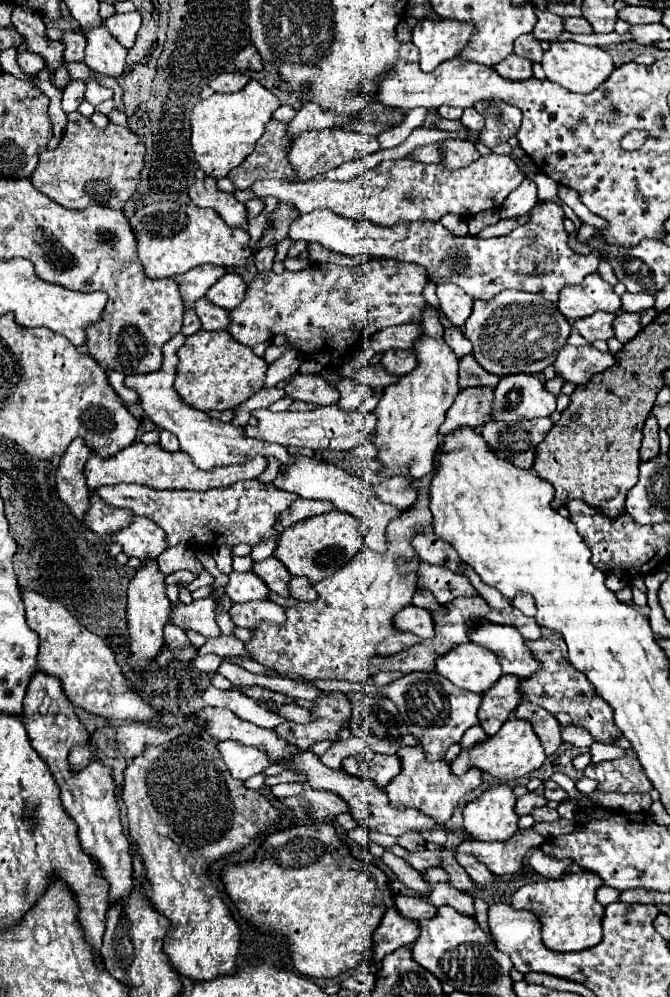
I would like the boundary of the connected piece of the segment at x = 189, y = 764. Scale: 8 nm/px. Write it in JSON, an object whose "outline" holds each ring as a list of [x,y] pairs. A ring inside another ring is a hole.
{"outline":[[[180,737],[178,741],[170,741],[168,747],[146,747],[146,753],[136,757],[124,771],[122,797],[128,807],[130,835],[138,843],[138,851],[144,859],[146,881],[150,883],[150,903],[170,921],[170,929],[164,937],[164,953],[170,965],[180,977],[192,981],[210,981],[236,973],[240,929],[228,907],[222,903],[218,889],[206,877],[206,869],[212,861],[248,845],[280,817],[280,811],[258,791],[250,791],[242,781],[234,779],[226,771],[226,765],[222,765],[216,745],[202,737]]]}

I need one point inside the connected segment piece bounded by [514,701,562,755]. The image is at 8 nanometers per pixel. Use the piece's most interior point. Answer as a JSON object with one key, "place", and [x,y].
{"place":[544,724]}

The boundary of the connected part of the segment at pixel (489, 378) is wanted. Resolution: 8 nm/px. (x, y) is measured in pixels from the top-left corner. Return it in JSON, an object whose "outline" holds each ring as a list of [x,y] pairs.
{"outline":[[[472,355],[460,359],[460,389],[466,387],[496,387],[500,381],[498,375],[486,373]]]}

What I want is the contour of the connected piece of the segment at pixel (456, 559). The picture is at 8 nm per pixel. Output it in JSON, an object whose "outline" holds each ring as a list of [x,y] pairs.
{"outline":[[[426,525],[422,529],[422,533],[412,537],[412,547],[414,547],[420,561],[430,563],[430,565],[444,565],[450,571],[464,575],[460,555],[456,553],[456,549],[450,543],[446,543],[442,537],[438,537],[434,533],[432,525]]]}

